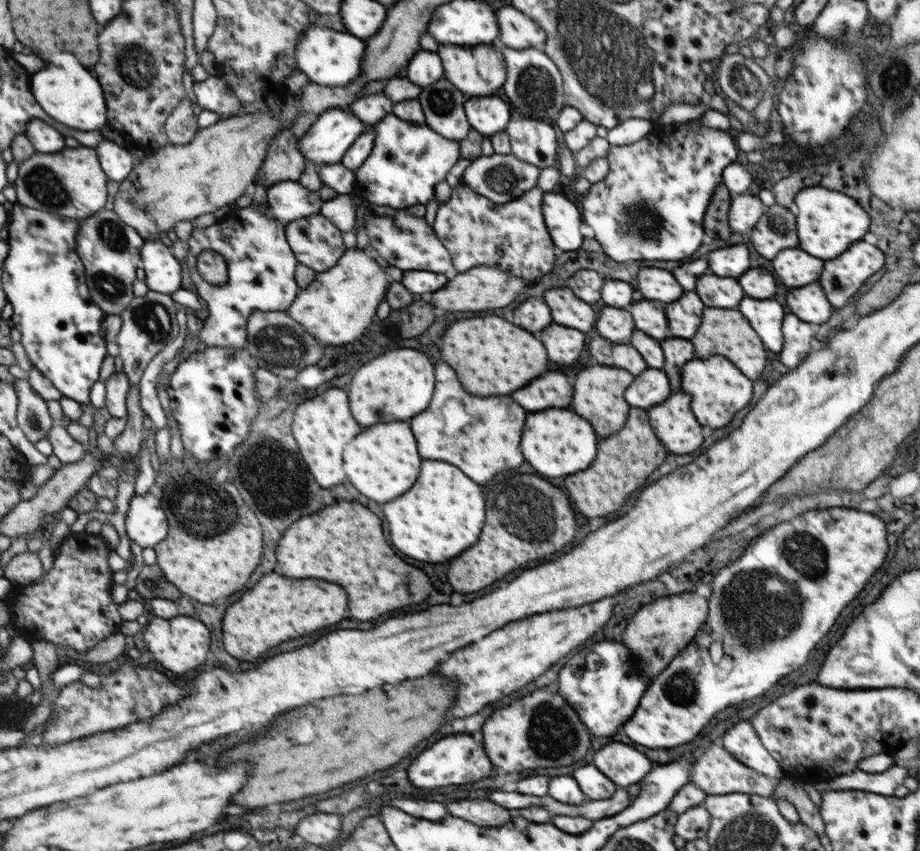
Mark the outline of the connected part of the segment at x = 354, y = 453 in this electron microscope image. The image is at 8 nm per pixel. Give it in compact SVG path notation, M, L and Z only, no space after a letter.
M388 422L364 428L344 450L344 470L360 494L376 502L390 502L412 488L420 474L422 458L416 452L416 438L408 422Z

